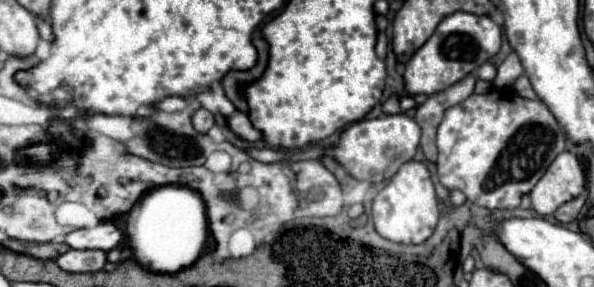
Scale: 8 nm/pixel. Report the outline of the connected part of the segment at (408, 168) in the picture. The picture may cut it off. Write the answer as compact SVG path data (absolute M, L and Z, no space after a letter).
M407 161L373 201L373 223L381 237L395 243L423 243L433 235L439 221L439 207L431 173L423 161Z

